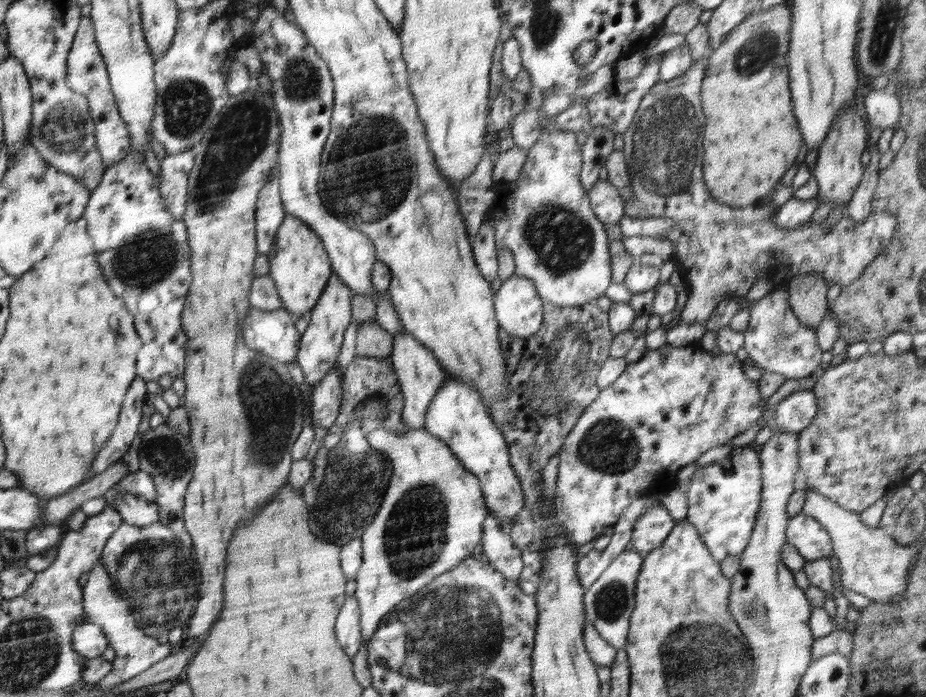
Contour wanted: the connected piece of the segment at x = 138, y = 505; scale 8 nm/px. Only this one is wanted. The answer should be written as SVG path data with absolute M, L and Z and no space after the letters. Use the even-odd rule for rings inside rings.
M127 492L117 494L113 507L127 524L147 526L159 521L159 508L155 502L148 502Z

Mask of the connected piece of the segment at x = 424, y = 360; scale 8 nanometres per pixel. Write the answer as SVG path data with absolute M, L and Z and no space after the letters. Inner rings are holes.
M406 330L394 336L392 354L389 359L392 361L404 400L403 423L408 428L422 429L424 421L426 421L426 411L428 411L434 395L438 394L438 389L444 385L447 374L442 370L442 365L434 353L428 347L424 347L420 341L414 339Z

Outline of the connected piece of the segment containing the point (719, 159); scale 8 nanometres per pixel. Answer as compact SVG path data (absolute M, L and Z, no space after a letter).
M788 3L751 15L728 33L726 40L712 50L708 58L705 78L701 82L701 104L706 114L706 136L704 136L704 182L712 198L731 207L754 205L766 199L776 182L784 176L788 166L795 164L803 140L798 132L796 118L790 102L788 52L791 8Z

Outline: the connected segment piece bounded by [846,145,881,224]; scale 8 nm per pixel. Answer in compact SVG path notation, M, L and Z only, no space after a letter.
M870 145L870 156L870 163L865 168L862 180L847 205L846 215L852 217L858 224L866 220L872 213L871 202L881 172L878 165L881 153L876 145Z

